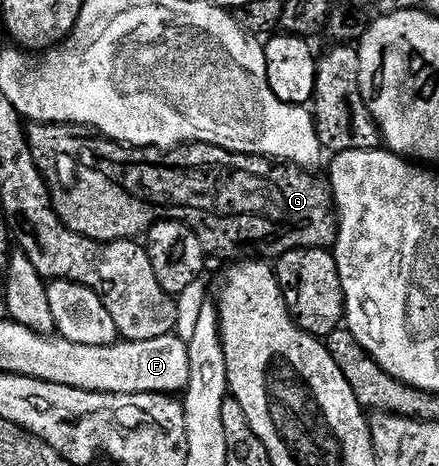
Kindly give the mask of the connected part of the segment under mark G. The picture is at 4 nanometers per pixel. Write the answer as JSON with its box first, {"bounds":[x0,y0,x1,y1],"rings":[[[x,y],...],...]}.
{"bounds":[26,122,338,258],"rings":[[[34,122],[26,128],[26,141],[40,174],[45,178],[47,186],[50,187],[50,201],[54,203],[54,213],[59,216],[68,230],[72,230],[89,240],[98,240],[101,244],[111,244],[114,240],[132,240],[141,237],[149,232],[152,225],[158,224],[161,220],[178,220],[182,224],[187,224],[198,235],[202,248],[211,257],[226,256],[233,248],[238,248],[241,244],[251,244],[258,251],[255,253],[266,258],[277,258],[297,248],[330,250],[333,249],[338,237],[338,209],[334,207],[334,196],[330,193],[329,183],[323,177],[321,180],[320,177],[313,176],[315,174],[313,171],[303,170],[296,164],[271,160],[268,156],[245,156],[242,152],[229,152],[220,146],[193,142],[179,144],[177,148],[166,151],[160,148],[131,148],[124,144],[117,144],[115,140],[95,138],[91,129],[80,124],[39,124]]]}

